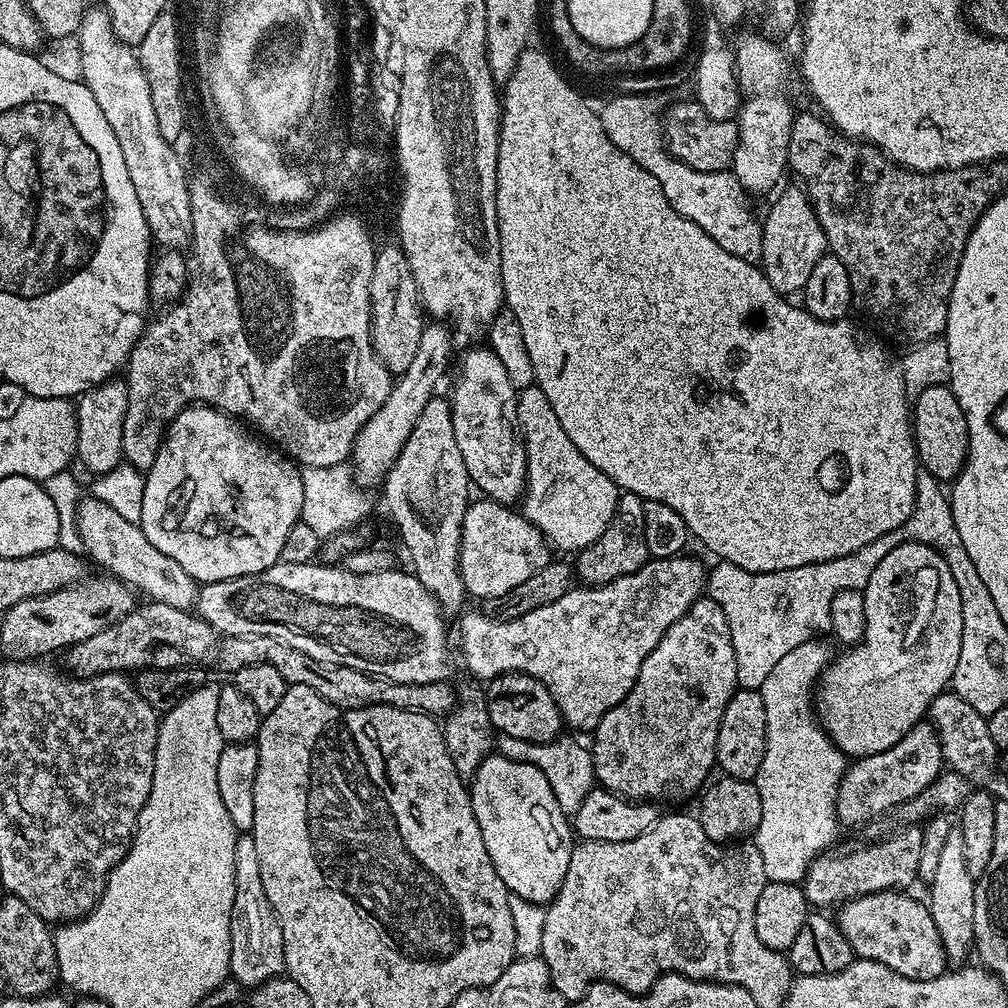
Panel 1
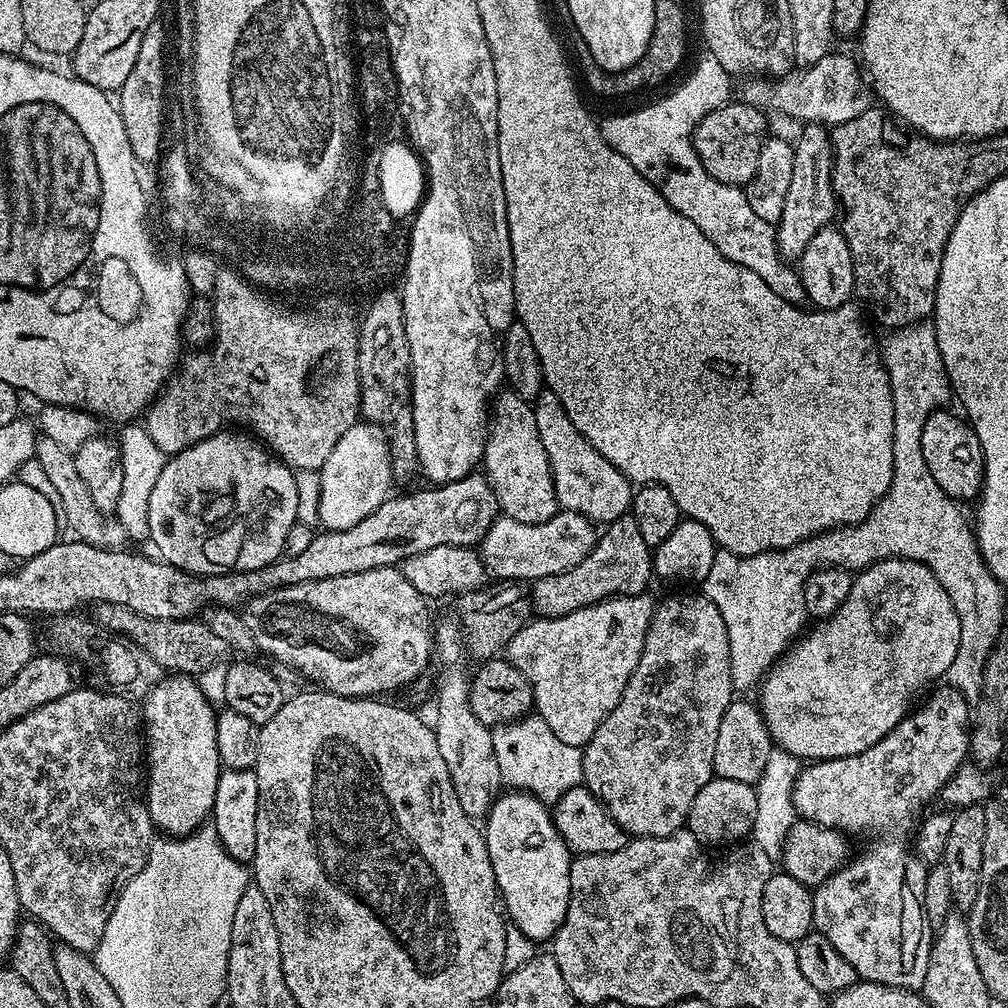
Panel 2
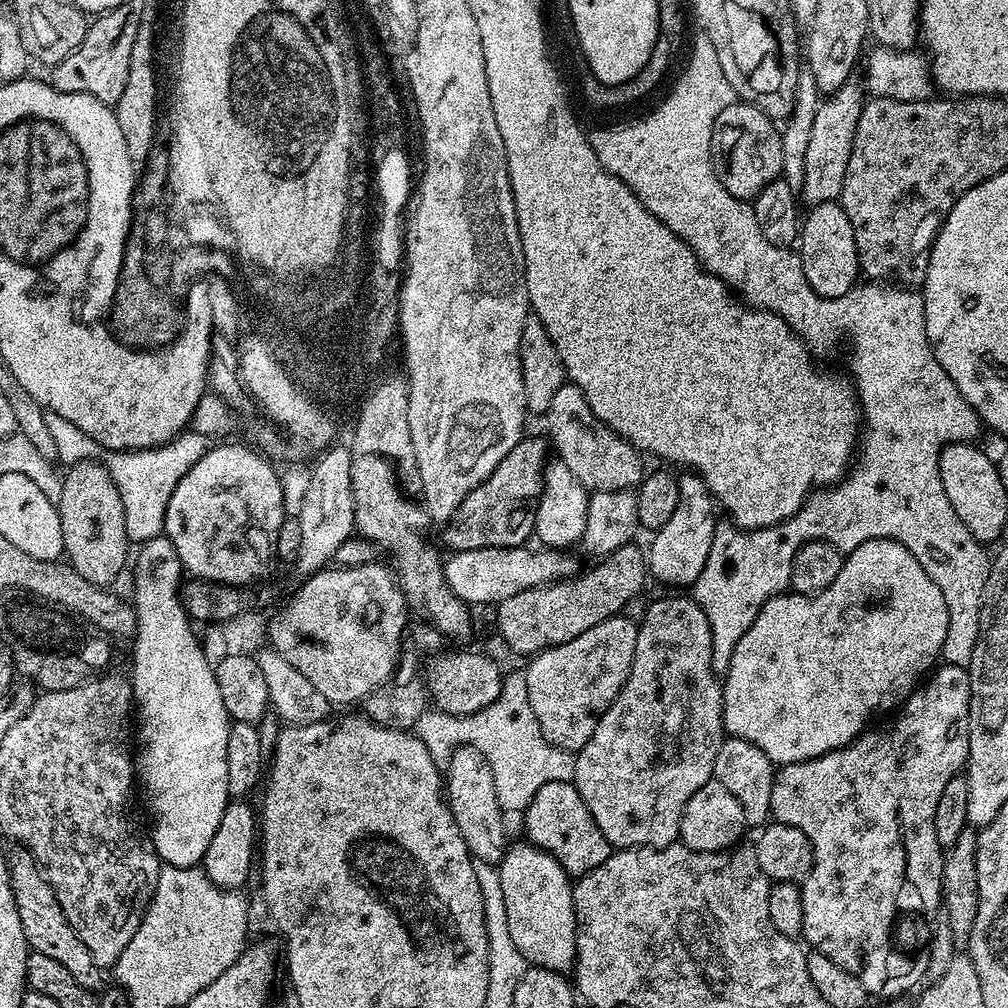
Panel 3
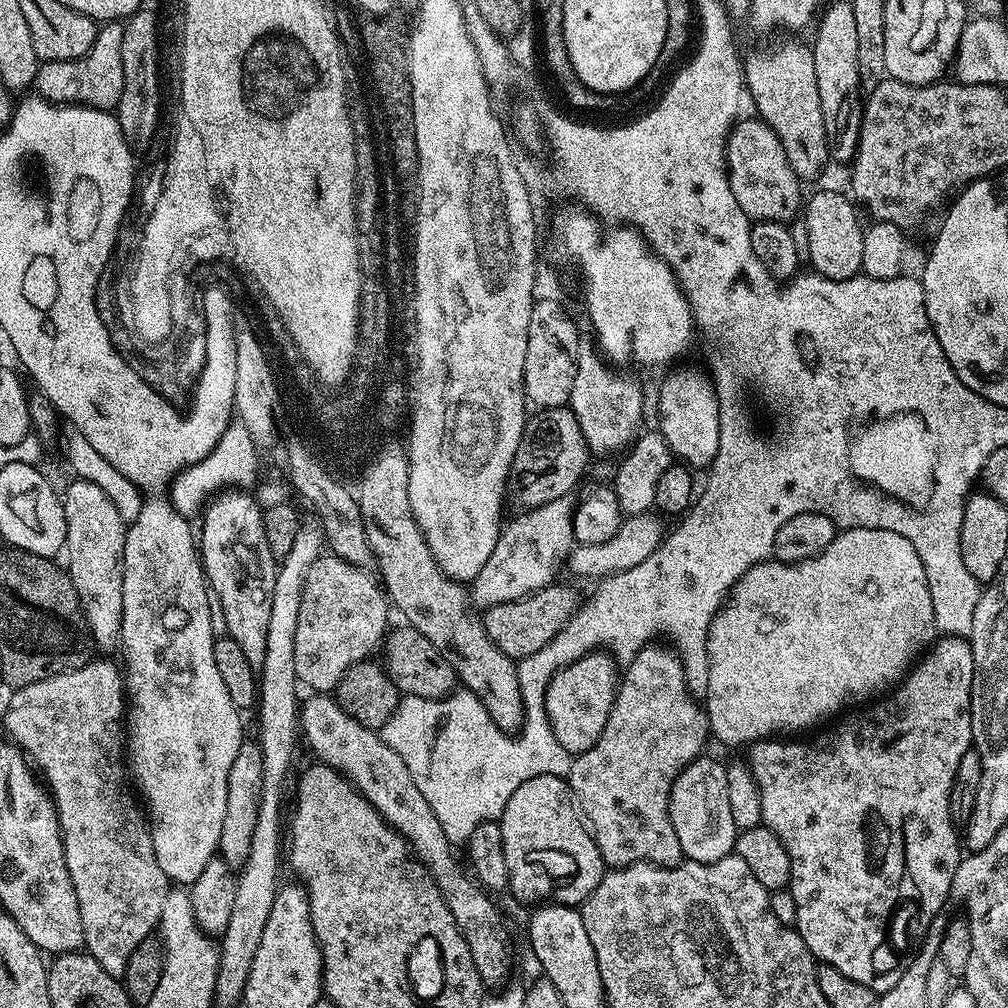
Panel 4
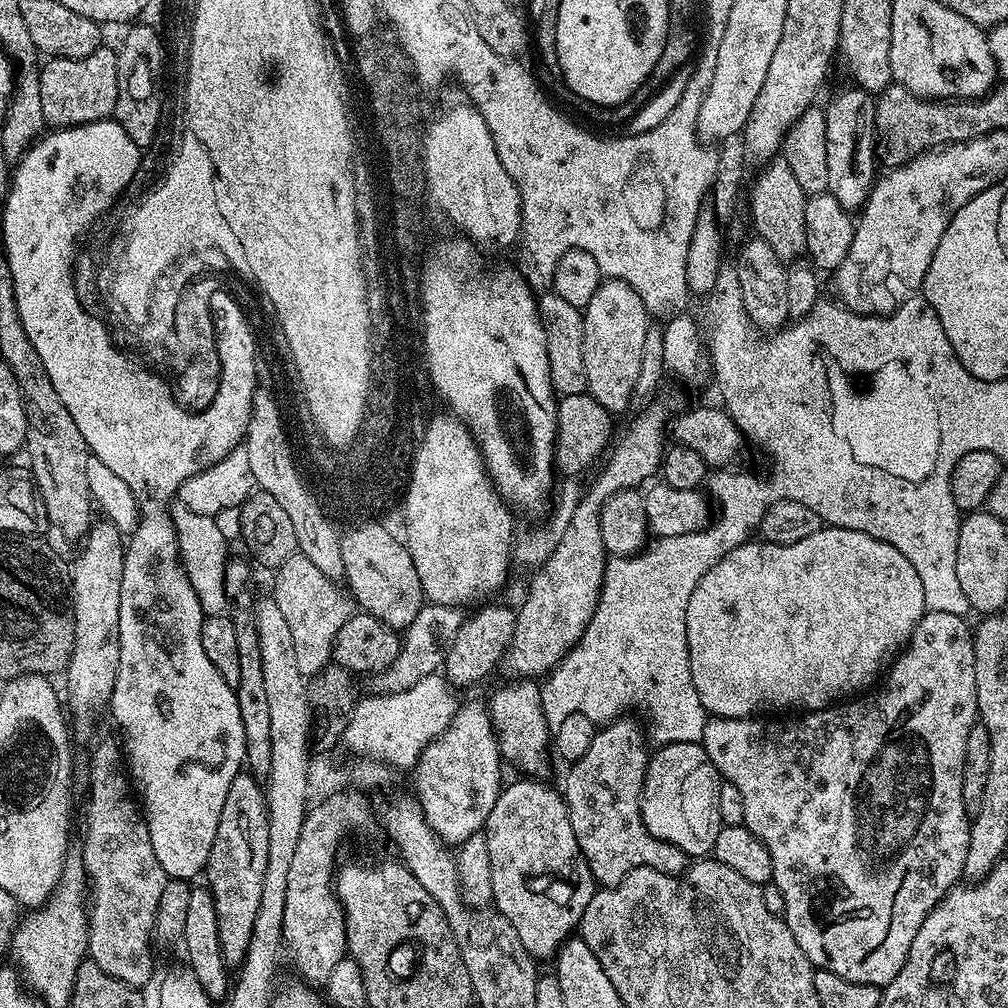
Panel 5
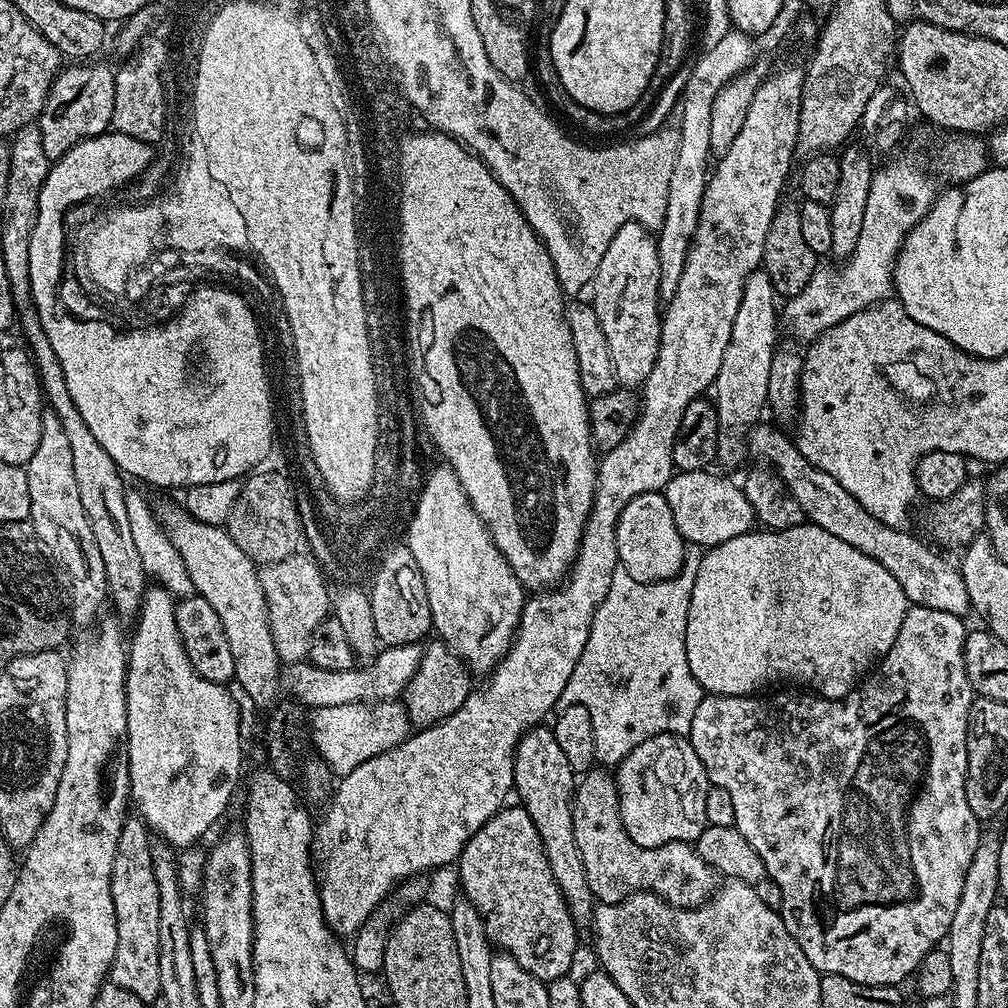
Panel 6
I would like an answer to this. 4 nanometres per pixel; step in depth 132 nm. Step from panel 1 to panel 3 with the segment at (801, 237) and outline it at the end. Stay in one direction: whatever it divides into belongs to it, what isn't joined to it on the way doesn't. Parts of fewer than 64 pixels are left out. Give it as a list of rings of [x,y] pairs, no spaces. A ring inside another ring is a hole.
[[[856,82],[846,83],[837,92],[821,99],[820,109],[814,114],[814,127],[810,129],[810,142],[806,146],[806,174],[802,191],[805,205],[839,201],[846,166],[850,162],[850,150],[854,146],[854,134],[858,130],[858,118],[862,118],[865,103],[865,89]]]

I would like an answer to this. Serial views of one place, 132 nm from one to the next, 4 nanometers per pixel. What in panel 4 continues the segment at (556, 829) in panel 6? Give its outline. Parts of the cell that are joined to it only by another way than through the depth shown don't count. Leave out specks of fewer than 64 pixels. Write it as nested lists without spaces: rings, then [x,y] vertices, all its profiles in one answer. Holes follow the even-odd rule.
[[[371,527],[367,532],[367,541],[370,542],[373,559],[378,571],[382,587],[391,603],[405,616],[407,627],[418,630],[418,634],[426,634],[430,642],[450,662],[450,666],[456,671],[456,679],[467,691],[473,692],[486,706],[488,719],[494,721],[503,732],[515,734],[524,725],[524,703],[522,702],[522,690],[518,686],[518,674],[516,673],[517,661],[505,654],[484,629],[483,619],[470,607],[468,593],[465,585],[458,580],[451,580],[434,560],[430,548],[423,537],[416,540],[416,544],[396,544],[392,537],[386,537],[376,528]]]

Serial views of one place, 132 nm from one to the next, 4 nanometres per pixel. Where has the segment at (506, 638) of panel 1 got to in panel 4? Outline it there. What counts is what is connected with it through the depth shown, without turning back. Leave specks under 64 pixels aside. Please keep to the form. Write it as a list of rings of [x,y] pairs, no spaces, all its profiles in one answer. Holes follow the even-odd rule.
[[[597,650],[578,658],[573,664],[567,664],[562,670],[552,675],[550,686],[546,686],[546,714],[550,726],[554,730],[554,738],[558,738],[558,746],[564,747],[573,758],[580,756],[594,742],[598,742],[598,734],[602,734],[602,726],[606,726],[606,718],[610,718],[612,703],[616,701],[618,687],[618,664],[609,653]]]

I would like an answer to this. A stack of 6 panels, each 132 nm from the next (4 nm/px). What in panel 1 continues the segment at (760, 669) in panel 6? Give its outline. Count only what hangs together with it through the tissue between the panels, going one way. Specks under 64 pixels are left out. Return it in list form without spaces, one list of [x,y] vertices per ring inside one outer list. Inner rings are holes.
[[[901,542],[898,547],[890,550],[890,554],[886,554],[886,558],[882,558],[882,562],[878,562],[878,566],[874,566],[870,574],[870,582],[866,582],[862,591],[866,612],[863,640],[844,650],[841,656],[839,653],[831,664],[827,664],[814,685],[814,715],[819,720],[824,733],[848,758],[859,758],[878,754],[882,750],[890,750],[894,742],[901,740],[914,725],[921,723],[927,717],[928,708],[934,702],[934,698],[938,698],[938,694],[945,692],[951,685],[954,666],[958,666],[958,650],[962,650],[962,598],[958,594],[958,582],[954,582],[954,574],[950,574],[950,566],[946,566],[944,557],[930,546]]]

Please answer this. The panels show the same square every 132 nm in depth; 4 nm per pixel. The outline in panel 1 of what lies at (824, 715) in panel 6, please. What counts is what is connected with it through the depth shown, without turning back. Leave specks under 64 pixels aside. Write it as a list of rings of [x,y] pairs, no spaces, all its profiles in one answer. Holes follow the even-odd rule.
[[[928,722],[914,725],[901,740],[894,742],[894,746],[890,746],[890,750],[861,756],[845,767],[844,776],[836,791],[837,821],[841,825],[864,826],[891,813],[893,808],[922,794],[926,786],[939,780],[944,767],[944,755],[936,729]],[[885,890],[847,900],[838,908],[840,929],[859,959],[882,962],[882,966],[890,966],[890,970],[898,970],[898,974],[906,974],[906,978],[938,978],[946,971],[938,926],[934,926],[934,918],[930,918],[927,903],[920,901],[919,904],[908,894],[904,890]]]

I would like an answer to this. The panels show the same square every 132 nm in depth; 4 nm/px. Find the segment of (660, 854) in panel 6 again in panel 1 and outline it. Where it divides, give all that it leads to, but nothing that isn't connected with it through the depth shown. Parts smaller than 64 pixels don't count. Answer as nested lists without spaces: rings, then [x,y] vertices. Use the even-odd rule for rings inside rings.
[[[707,598],[694,601],[690,610],[686,610],[686,614],[682,618],[678,618],[678,622],[674,622],[674,626],[670,626],[670,630],[666,630],[666,634],[662,634],[662,642],[658,642],[658,646],[654,646],[654,650],[650,650],[650,654],[638,670],[638,678],[634,682],[630,694],[626,694],[626,698],[622,698],[622,702],[618,702],[618,706],[610,709],[602,718],[602,722],[598,722],[598,726],[594,729],[590,751],[592,754],[592,775],[595,783],[601,788],[608,789],[616,796],[622,796],[625,800],[633,802],[661,802],[660,800],[684,800],[687,796],[692,795],[695,797],[709,783],[710,777],[708,775],[711,774],[712,768],[714,772],[717,767],[718,726],[722,722],[726,702],[730,702],[732,695],[738,691],[737,678],[738,662],[734,658],[734,642],[730,638],[730,626],[726,622],[726,614],[722,614],[722,606],[718,606],[718,602]]]

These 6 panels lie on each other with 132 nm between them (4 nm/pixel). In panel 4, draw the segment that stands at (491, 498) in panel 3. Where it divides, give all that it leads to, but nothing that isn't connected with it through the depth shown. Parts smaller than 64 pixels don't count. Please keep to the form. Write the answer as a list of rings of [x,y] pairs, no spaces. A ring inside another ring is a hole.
[[[542,408],[532,415],[524,421],[524,433],[508,475],[511,503],[513,500],[520,510],[537,508],[572,494],[576,483],[583,478],[590,459],[582,426],[578,426],[578,418],[571,408]]]

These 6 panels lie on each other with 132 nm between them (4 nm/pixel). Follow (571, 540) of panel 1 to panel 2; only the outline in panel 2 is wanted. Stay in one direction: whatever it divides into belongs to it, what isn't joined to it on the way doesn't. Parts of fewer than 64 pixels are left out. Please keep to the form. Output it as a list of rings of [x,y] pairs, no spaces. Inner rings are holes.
[[[543,391],[534,401],[538,438],[546,450],[550,470],[554,478],[556,502],[561,509],[577,512],[600,526],[607,526],[619,516],[625,515],[632,507],[634,485],[614,467],[590,442],[586,442],[579,430],[570,422],[562,402],[550,391]],[[600,523],[600,524],[599,524]]]

